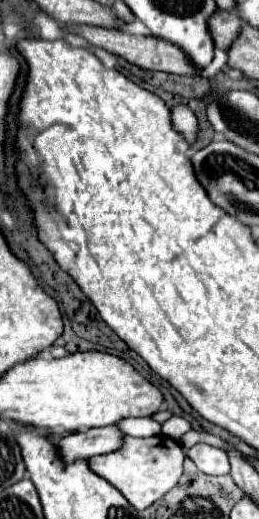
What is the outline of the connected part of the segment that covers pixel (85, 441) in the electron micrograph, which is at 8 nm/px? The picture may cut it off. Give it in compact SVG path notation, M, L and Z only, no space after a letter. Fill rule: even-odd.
M114 425L110 427L98 427L88 431L70 433L56 441L56 451L62 459L62 463L70 465L80 459L90 459L94 455L110 453L122 445L124 433L120 433Z

